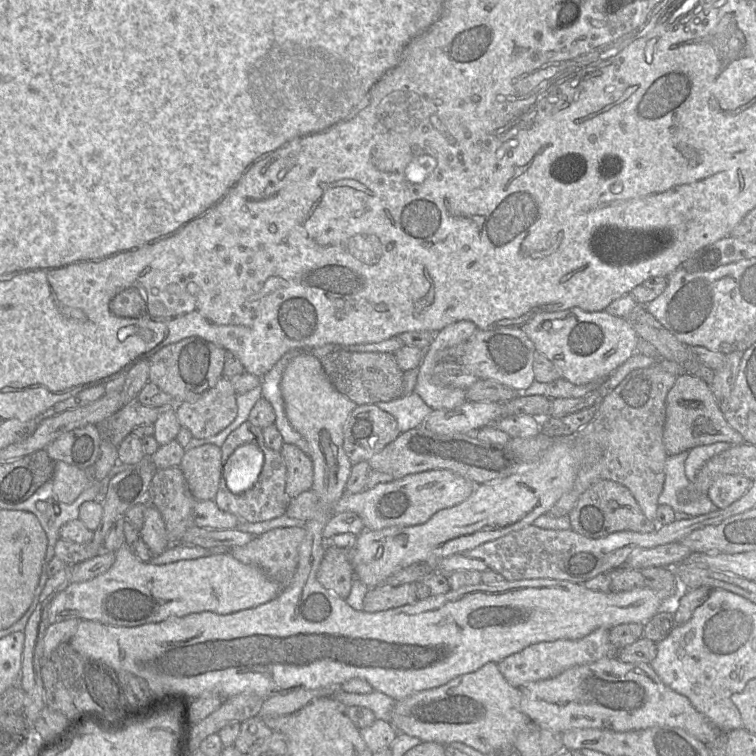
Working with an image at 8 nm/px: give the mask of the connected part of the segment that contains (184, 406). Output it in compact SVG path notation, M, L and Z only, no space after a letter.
M221 377L217 384L193 402L183 402L175 406L181 427L188 429L195 439L216 436L226 429L237 417L236 391L231 380Z

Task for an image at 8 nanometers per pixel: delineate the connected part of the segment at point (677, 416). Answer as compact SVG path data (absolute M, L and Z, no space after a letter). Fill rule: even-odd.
M689 373L677 376L673 387L666 397L666 419L663 430L663 444L668 455L717 442L726 442L731 446L744 443L740 433L727 423L719 408L711 385Z

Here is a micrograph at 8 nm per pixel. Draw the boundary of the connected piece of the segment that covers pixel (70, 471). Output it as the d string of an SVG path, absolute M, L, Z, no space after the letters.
M63 461L54 463L53 491L59 502L73 503L89 486L90 479L84 469Z

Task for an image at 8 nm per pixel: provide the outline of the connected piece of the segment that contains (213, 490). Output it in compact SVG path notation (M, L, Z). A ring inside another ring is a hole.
M202 445L186 451L180 468L197 501L214 500L223 474L221 448Z

